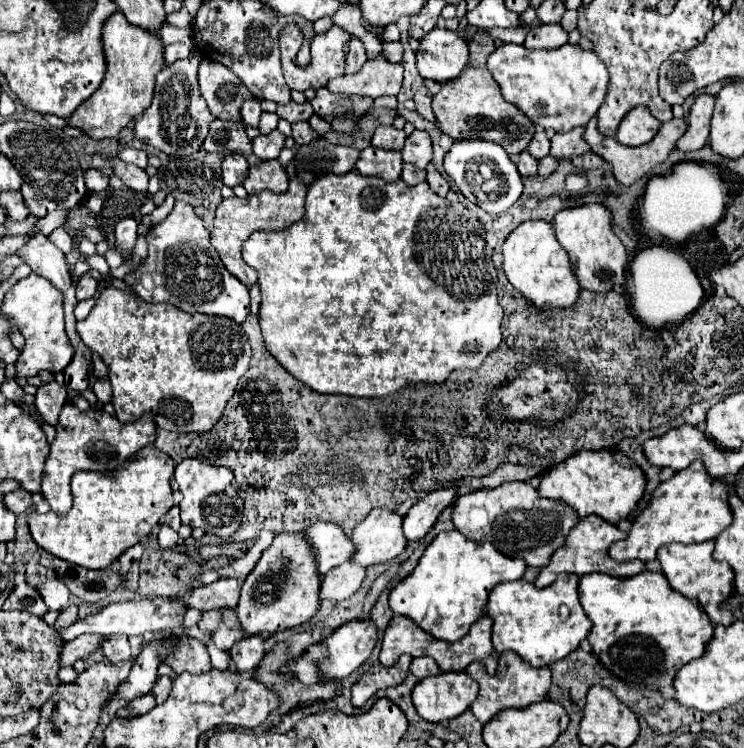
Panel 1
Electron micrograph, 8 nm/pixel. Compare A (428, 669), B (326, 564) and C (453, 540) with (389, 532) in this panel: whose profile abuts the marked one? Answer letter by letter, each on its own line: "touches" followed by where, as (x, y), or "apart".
A: apart
B: touches (354, 545)
C: apart

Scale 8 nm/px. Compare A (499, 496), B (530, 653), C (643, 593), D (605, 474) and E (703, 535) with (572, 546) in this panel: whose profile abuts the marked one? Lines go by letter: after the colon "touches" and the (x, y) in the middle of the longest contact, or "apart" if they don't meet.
A: touches (560, 545)
B: touches (554, 580)
C: touches (611, 575)
D: touches (601, 518)
E: touches (623, 561)

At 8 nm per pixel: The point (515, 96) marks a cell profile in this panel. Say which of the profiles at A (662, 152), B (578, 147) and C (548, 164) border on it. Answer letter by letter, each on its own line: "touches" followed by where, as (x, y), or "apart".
A: touches (591, 119)
B: touches (571, 129)
C: apart

